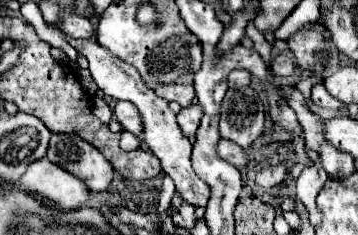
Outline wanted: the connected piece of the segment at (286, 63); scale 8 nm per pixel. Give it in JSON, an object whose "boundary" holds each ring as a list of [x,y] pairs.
{"boundary":[[[279,53],[271,63],[271,71],[277,77],[289,77],[295,73],[295,69],[297,69],[297,63],[289,53]]]}

